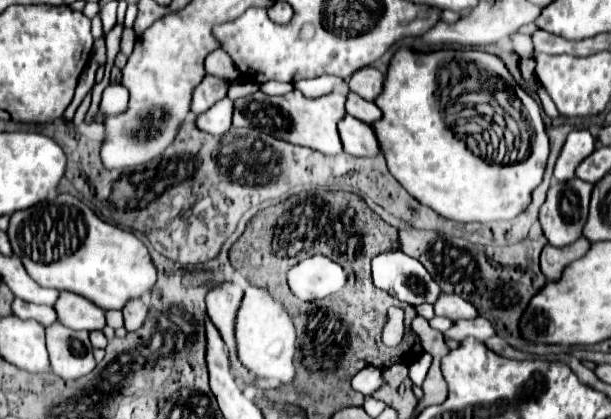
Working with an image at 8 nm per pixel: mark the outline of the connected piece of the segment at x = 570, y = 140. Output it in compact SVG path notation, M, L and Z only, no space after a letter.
M572 130L562 146L562 152L554 166L554 178L568 182L574 178L574 168L594 152L594 138L588 130Z

